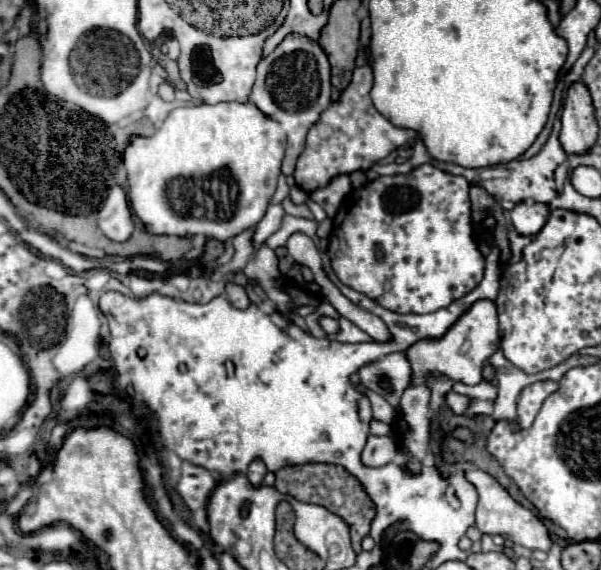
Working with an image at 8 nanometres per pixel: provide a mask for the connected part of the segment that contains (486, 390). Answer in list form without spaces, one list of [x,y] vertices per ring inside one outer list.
[[[482,381],[478,385],[468,386],[462,383],[454,383],[452,390],[462,395],[470,395],[474,399],[484,399],[484,401],[494,401],[496,399],[496,387],[490,385],[488,381]]]

